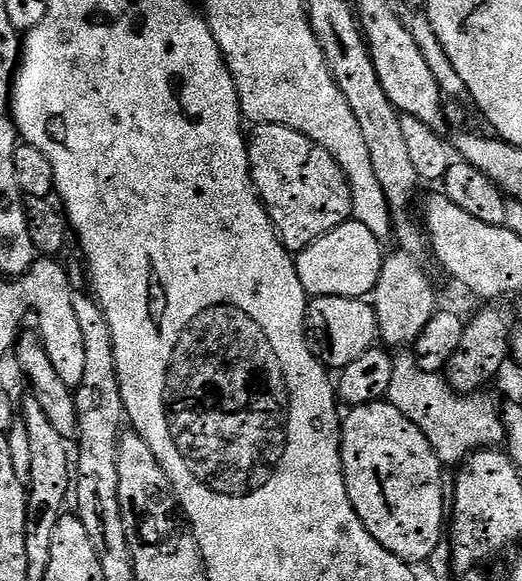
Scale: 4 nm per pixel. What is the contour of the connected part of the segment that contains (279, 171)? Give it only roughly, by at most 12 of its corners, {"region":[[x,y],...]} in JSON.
{"region":[[281,125],[247,134],[272,227],[295,255],[352,216],[350,183]]}

